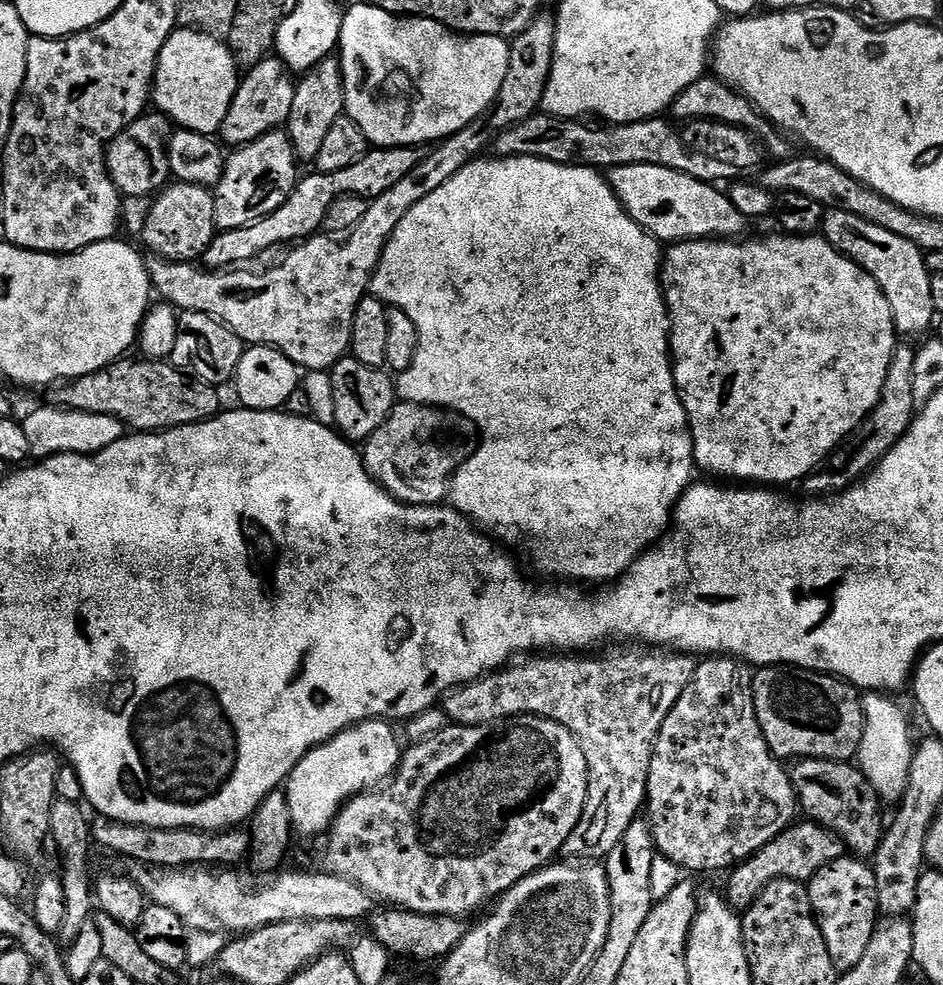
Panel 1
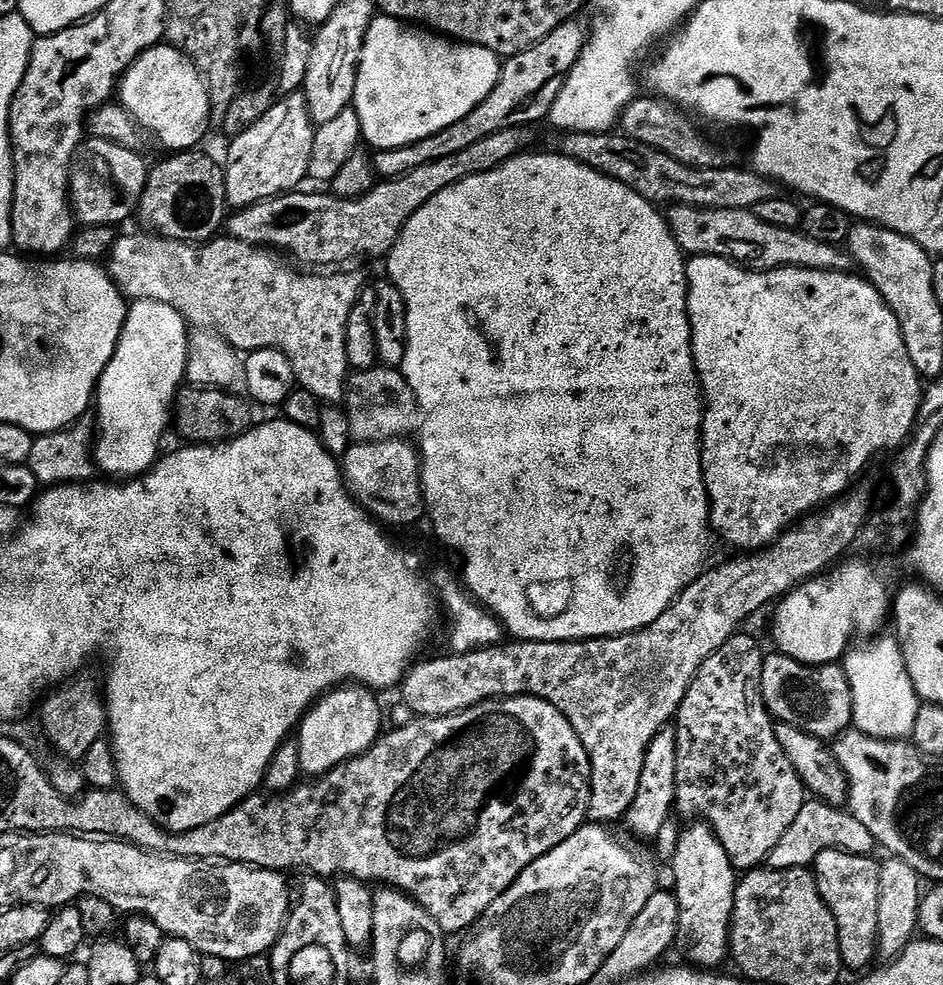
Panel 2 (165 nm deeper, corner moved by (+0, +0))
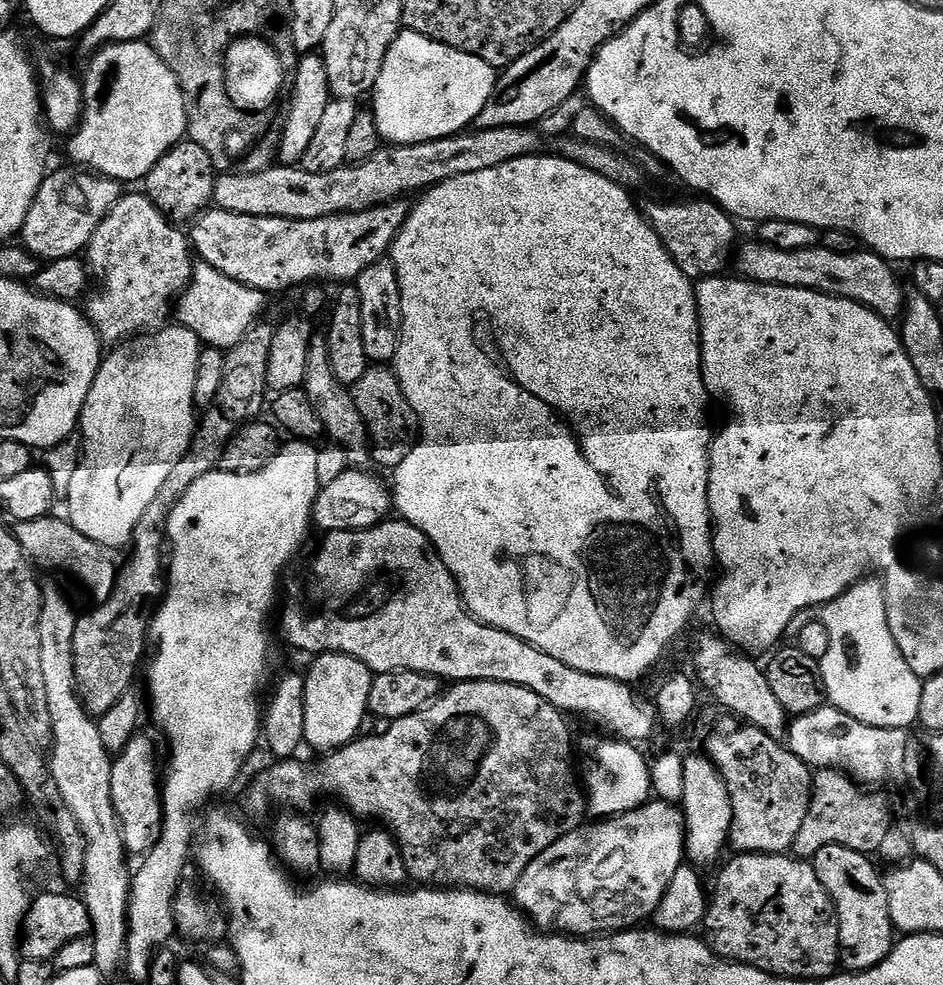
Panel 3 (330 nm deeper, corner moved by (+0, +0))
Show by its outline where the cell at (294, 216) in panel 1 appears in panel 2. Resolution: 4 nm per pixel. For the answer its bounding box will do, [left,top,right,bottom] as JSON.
[374,18,586,180]

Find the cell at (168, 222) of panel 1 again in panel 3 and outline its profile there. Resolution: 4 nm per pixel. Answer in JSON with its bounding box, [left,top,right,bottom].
[142,139,218,226]

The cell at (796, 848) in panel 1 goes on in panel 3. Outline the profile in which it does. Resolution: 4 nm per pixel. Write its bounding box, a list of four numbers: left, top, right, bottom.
[791,768,894,861]

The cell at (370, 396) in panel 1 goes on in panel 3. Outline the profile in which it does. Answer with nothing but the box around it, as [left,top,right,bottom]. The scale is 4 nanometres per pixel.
[351,366,418,470]

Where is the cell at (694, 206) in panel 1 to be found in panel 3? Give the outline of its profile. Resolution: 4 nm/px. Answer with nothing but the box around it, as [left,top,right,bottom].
[734,242,906,322]

